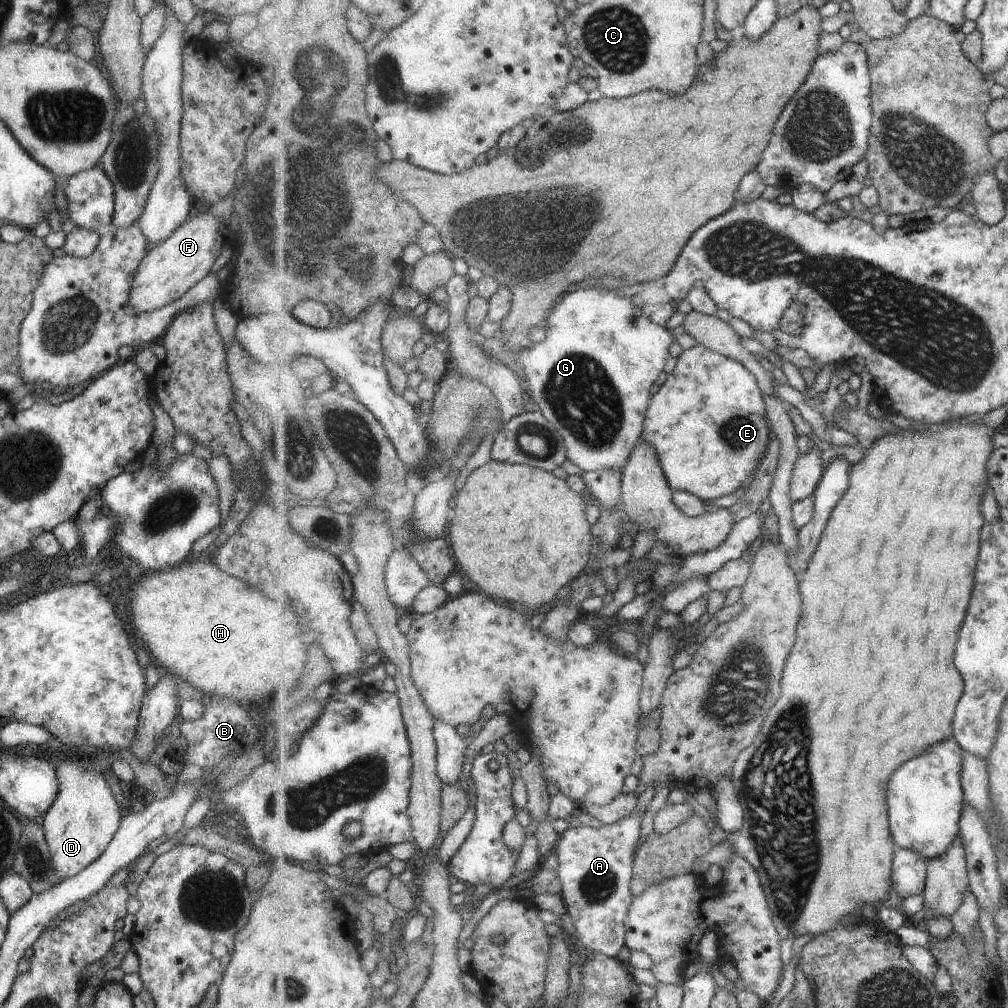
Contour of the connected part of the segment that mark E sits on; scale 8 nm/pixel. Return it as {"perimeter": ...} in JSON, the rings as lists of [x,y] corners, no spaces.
{"perimeter":[[[696,345],[684,350],[668,379],[653,393],[642,439],[655,446],[671,491],[685,490],[707,504],[739,490],[762,463],[773,439],[766,401],[758,381],[737,360]]]}

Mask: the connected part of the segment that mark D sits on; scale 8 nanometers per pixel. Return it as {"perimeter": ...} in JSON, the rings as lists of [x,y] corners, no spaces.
{"perimeter":[[[61,762],[54,768],[54,772],[59,784],[59,790],[53,803],[43,816],[39,819],[39,824],[44,833],[45,844],[49,856],[51,856],[51,870],[61,876],[61,880],[75,876],[83,868],[86,868],[93,860],[96,860],[107,847],[107,844],[113,838],[117,826],[121,821],[119,806],[113,798],[113,792],[109,784],[105,782],[103,773],[87,770],[87,764],[80,765],[73,762]]]}

